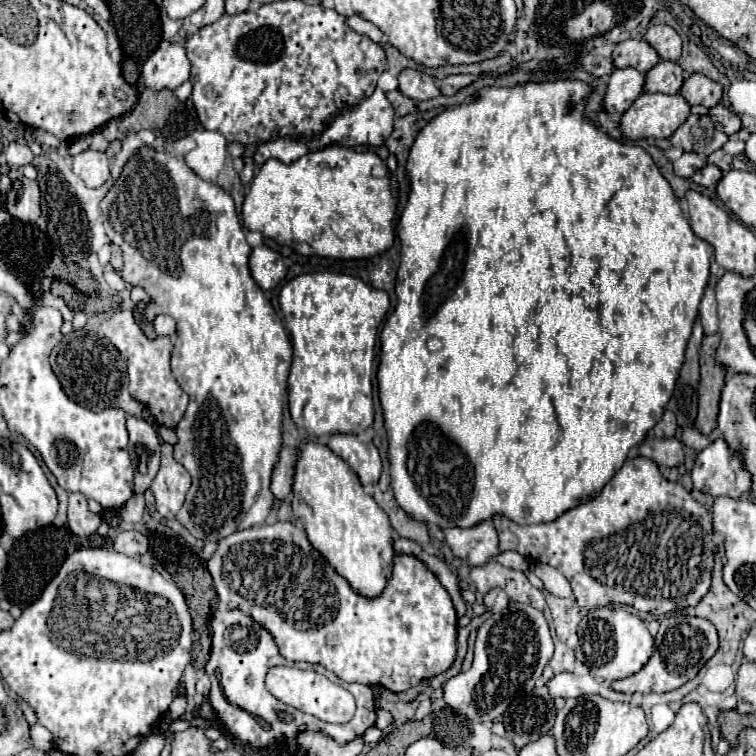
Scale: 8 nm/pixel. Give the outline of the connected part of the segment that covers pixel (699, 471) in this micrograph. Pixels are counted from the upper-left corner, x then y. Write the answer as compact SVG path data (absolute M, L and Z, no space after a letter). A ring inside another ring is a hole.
M723 438L713 440L697 454L691 478L697 490L711 496L739 498L751 490L751 476L745 462Z

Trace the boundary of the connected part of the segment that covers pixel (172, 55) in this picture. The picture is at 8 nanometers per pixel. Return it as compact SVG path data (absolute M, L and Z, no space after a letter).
M177 42L169 44L167 48L159 48L153 52L153 56L147 58L143 64L143 84L153 90L175 90L185 80L189 80L189 60L185 54L185 48Z

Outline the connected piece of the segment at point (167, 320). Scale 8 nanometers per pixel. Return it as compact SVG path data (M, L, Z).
M157 316L155 318L155 332L159 336L173 336L175 334L175 320L171 316Z

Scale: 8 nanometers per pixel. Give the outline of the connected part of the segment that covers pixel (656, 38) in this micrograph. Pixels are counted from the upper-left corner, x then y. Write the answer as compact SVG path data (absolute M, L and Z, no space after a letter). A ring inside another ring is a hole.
M667 24L651 26L645 34L645 40L659 52L661 60L677 60L681 56L681 38Z

